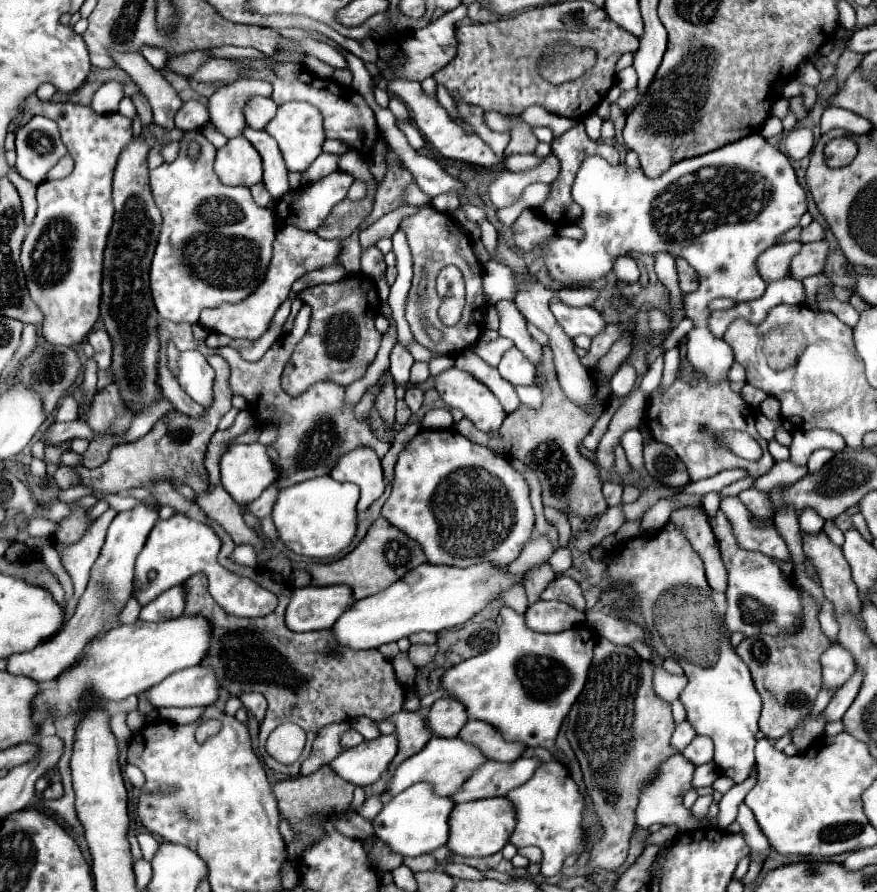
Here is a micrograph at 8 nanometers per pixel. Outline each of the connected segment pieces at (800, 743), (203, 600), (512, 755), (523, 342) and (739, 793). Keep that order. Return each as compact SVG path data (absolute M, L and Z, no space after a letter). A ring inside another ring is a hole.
M802 593L804 603L804 623L798 635L794 637L770 637L758 635L744 639L736 653L748 665L752 673L752 681L762 697L762 715L758 721L760 731L766 739L780 739L786 731L792 731L792 741L798 753L806 751L806 747L824 731L822 717L810 717L810 707L820 691L820 655L830 647L830 639L820 631L818 625L818 605ZM818 631L818 635L814 635Z
M158 481L152 485L146 485L146 489L154 495L154 499L162 505L174 507L174 511L182 511L184 515L190 515L196 521L204 521L210 525L216 535L222 541L222 549L218 553L218 563L226 567L228 571L242 571L248 573L250 579L254 579L264 589L278 595L278 607L272 615L260 617L260 619L240 619L224 613L218 603L208 593L208 583L204 575L194 575L184 583L184 595L186 595L186 607L184 615L202 615L210 627L212 627L212 641L206 657L202 659L202 665L210 667L216 675L216 681L222 689L226 689L230 695L240 697L242 693L258 691L268 701L266 719L260 725L260 743L258 751L266 767L284 773L288 777L296 777L300 763L308 757L310 745L316 737L316 733L330 723L350 721L354 717L370 717L372 721L380 723L388 719L392 713L398 713L404 701L404 687L396 681L392 663L384 659L384 655L378 649L366 649L366 651L354 651L348 647L340 647L330 631L312 631L312 633L292 633L284 625L284 609L290 601L290 587L286 583L278 583L270 579L270 573L266 569L250 569L250 567L238 567L234 565L228 555L234 549L234 541L230 535L190 499L178 493L178 489L170 481ZM284 721L292 721L300 725L306 731L306 747L302 757L292 765L276 763L266 751L264 743L268 735Z
M468 721L458 735L462 735L466 743L474 743L474 747L478 747L478 751L482 751L482 755L486 755L486 759L490 761L512 763L526 749L526 745L522 743L504 741L494 727L482 721Z
M498 301L496 309L500 313L498 333L502 337L512 339L514 345L530 359L530 363L534 363L534 367L538 367L538 363L542 363L542 345L528 335L526 319L520 315L514 301Z
M750 777L750 779L746 779L744 783L734 785L734 787L720 799L720 813L718 813L718 817L712 821L712 827L724 831L724 829L736 819L738 805L744 801L746 793L754 787L754 781L756 781L756 779Z

